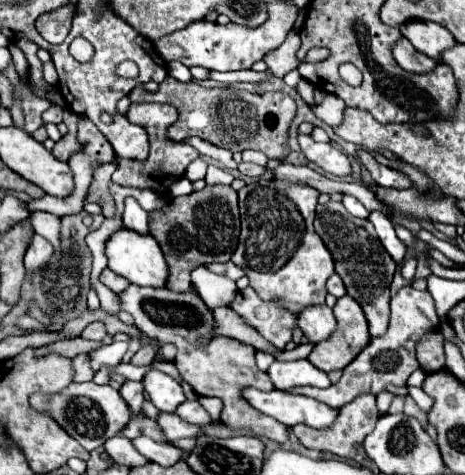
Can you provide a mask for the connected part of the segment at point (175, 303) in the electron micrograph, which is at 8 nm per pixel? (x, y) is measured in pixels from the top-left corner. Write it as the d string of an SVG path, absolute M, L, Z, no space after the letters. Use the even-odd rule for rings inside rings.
M130 285L122 295L124 311L128 311L134 317L134 323L138 329L142 329L148 337L154 337L162 343L174 343L178 347L176 353L176 367L182 375L182 379L192 385L192 389L198 395L206 397L218 397L224 403L220 421L230 427L232 431L250 431L260 437L274 439L278 443L288 441L290 429L286 425L280 425L280 421L260 413L248 401L244 401L240 389L256 387L260 391L272 391L274 385L270 377L256 367L254 353L256 349L250 345L244 345L232 337L216 335L216 321L212 309L202 301L196 287L184 293L176 293L172 289L150 289L150 287L138 287ZM210 337L208 343L202 343L202 339Z

